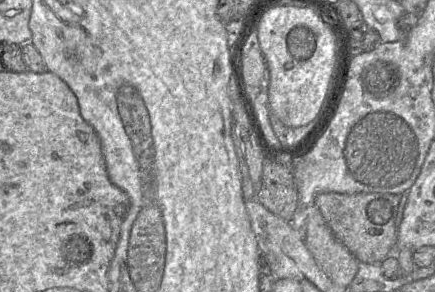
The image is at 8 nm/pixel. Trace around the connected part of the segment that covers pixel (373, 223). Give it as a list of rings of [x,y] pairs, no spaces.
[[[322,192],[314,199],[332,233],[359,262],[381,264],[395,254],[398,227],[396,217],[401,194]]]

